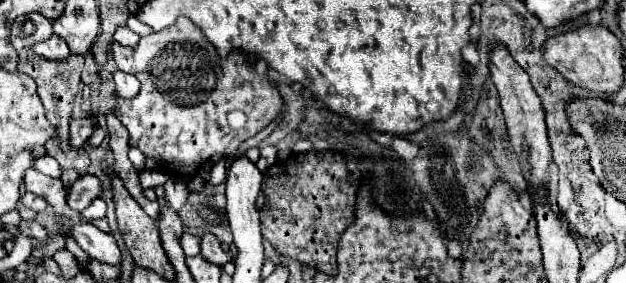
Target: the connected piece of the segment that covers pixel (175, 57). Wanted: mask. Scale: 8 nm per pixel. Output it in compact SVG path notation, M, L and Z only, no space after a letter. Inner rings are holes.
M180 17L174 25L162 29L160 33L142 37L136 47L122 47L120 43L112 45L112 55L116 67L124 73L138 77L142 83L140 93L132 101L116 101L116 117L124 123L130 133L130 145L138 147L148 159L154 159L164 169L176 175L194 175L200 165L212 159L212 155L232 155L238 145L264 129L282 109L282 97L278 85L272 83L266 75L256 73L254 61L240 49L234 49L228 57L220 57L218 51L208 43L204 33L186 17ZM234 109L246 113L248 123L242 131L232 131L228 127L226 115Z

